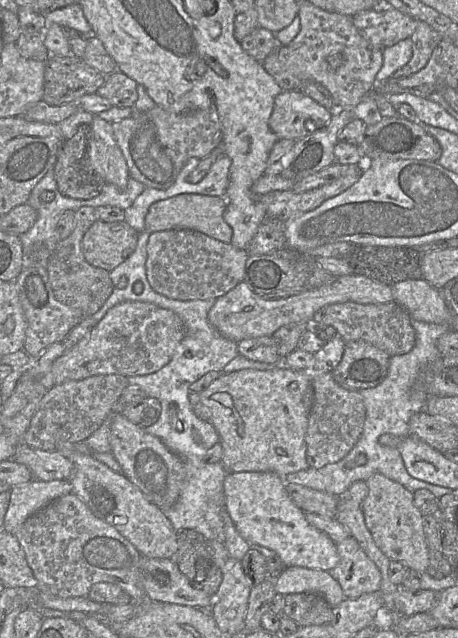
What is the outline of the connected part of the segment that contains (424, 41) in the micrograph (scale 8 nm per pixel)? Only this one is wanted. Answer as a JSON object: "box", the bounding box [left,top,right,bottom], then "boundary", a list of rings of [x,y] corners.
{"box":[392,21,442,79],"boundary":[[[418,21],[418,25],[410,39],[412,41],[411,59],[406,65],[393,74],[392,78],[394,79],[408,77],[423,69],[442,37],[427,23]]]}

